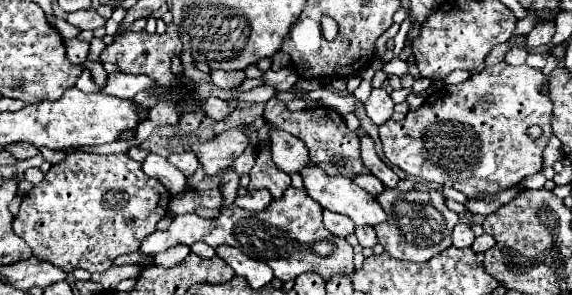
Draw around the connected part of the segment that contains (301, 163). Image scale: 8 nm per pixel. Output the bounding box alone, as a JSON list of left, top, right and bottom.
[271,127,309,173]

